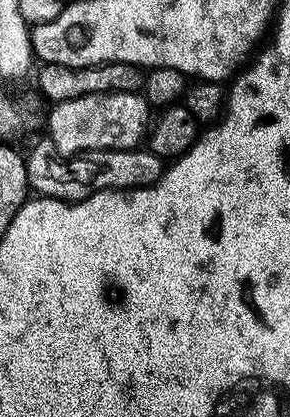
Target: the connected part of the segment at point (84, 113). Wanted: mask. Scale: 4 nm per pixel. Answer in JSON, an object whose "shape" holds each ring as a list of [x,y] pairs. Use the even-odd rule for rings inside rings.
{"shape":[[[100,93],[87,95],[79,99],[58,101],[49,113],[48,140],[53,141],[55,148],[62,154],[79,154],[86,149],[134,149],[146,140],[147,130],[151,125],[151,105],[141,93]]]}

